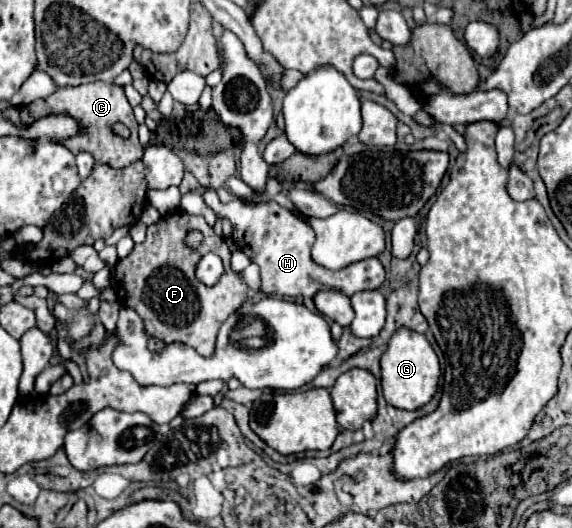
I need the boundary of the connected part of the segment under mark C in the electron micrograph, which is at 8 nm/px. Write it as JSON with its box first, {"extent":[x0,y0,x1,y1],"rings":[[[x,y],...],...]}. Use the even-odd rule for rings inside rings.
{"extent":[20,81,144,167],"rings":[[[94,81],[94,83],[84,83],[78,87],[60,87],[56,89],[56,93],[48,95],[46,99],[36,99],[30,105],[20,109],[20,117],[24,125],[30,125],[32,121],[36,121],[42,115],[48,113],[68,113],[76,119],[80,119],[86,127],[86,133],[74,137],[74,139],[66,139],[64,145],[72,151],[72,153],[80,153],[80,151],[88,151],[92,153],[92,157],[96,159],[96,163],[104,163],[110,167],[128,167],[134,161],[138,161],[144,153],[144,147],[138,141],[138,123],[132,115],[132,107],[124,95],[124,89],[120,85],[114,83],[104,83],[104,81]],[[116,123],[124,123],[130,129],[130,137],[124,139],[120,135],[114,133],[114,125]]]}

